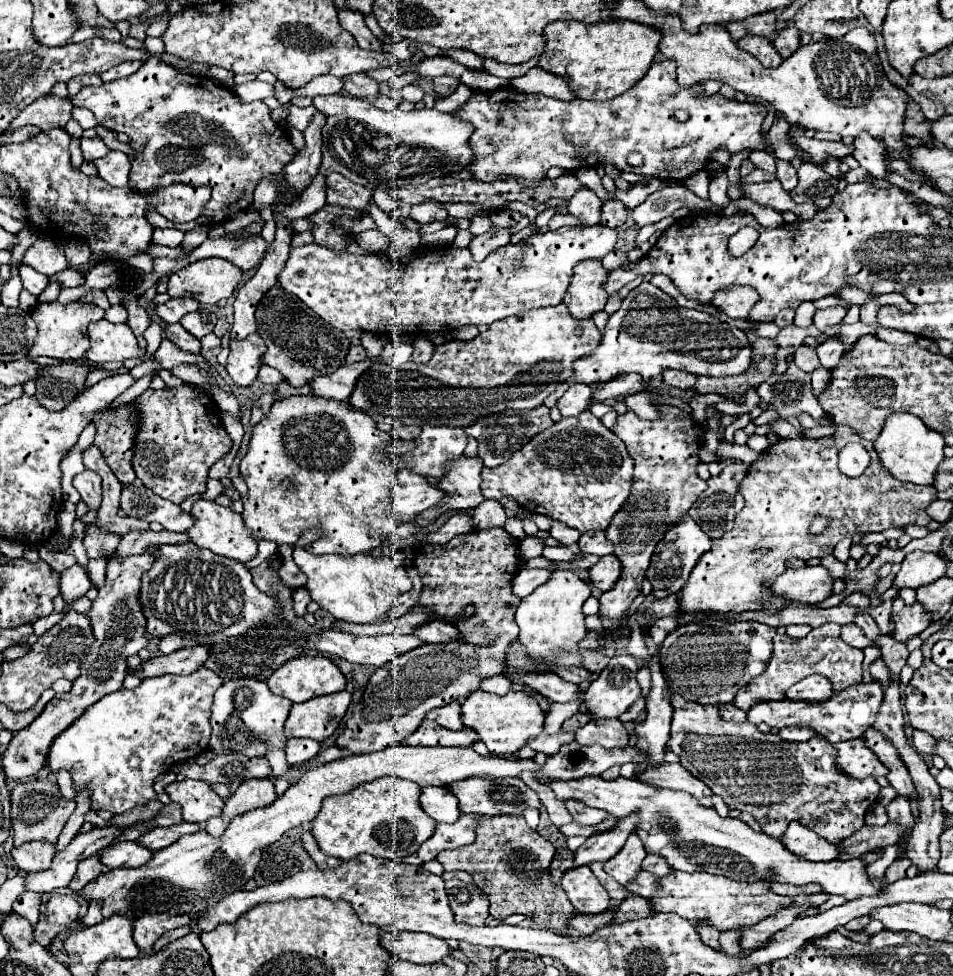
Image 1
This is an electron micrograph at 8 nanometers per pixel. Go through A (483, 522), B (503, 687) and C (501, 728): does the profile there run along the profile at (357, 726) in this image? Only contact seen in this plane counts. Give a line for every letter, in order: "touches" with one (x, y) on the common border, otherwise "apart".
A: touches (488, 528)
B: touches (489, 677)
C: touches (470, 694)

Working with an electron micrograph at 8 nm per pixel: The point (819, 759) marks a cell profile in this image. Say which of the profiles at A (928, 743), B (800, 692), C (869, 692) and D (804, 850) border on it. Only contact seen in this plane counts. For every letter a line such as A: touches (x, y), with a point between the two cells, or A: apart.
A: apart
B: apart
C: touches (825, 738)
D: touches (810, 829)

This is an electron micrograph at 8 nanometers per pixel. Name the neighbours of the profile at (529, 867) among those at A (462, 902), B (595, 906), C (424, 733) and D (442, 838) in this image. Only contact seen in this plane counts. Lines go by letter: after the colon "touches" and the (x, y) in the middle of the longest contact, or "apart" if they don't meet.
A: touches (486, 897)
B: touches (567, 897)
C: apart
D: touches (463, 845)

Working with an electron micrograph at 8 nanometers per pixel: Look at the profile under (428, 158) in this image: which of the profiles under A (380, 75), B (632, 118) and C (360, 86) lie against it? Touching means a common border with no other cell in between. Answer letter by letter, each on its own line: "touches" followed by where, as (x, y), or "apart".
A: apart
B: touches (469, 137)
C: touches (359, 97)

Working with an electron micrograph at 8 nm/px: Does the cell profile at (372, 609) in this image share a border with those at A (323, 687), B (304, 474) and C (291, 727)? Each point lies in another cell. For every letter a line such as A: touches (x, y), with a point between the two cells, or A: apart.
A: apart
B: touches (323, 554)
C: apart

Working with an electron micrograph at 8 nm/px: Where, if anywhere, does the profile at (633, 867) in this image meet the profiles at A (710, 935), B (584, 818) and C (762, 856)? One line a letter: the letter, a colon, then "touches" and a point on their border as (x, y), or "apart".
A: apart
B: apart
C: touches (641, 840)

